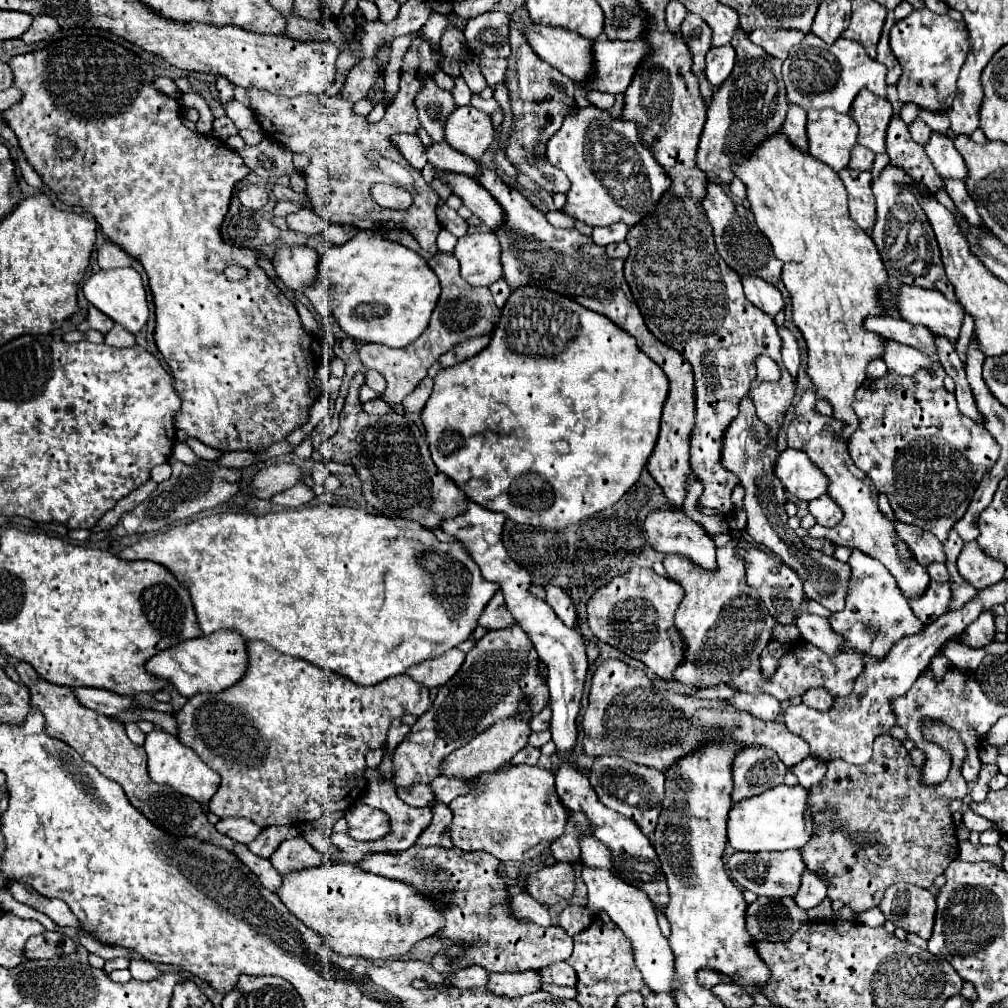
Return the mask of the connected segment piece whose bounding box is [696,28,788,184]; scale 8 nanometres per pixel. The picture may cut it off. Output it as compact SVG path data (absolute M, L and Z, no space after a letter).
M738 28L732 42L736 50L736 64L732 74L718 86L708 102L708 118L700 136L696 164L706 174L718 176L722 182L732 182L732 166L746 162L752 152L770 136L782 130L788 114L786 86L782 80L782 62L766 54L764 48L750 42L748 34Z

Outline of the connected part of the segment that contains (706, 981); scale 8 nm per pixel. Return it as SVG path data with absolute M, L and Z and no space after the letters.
M700 970L700 972L698 972L698 984L710 990L710 988L714 988L716 984L720 984L720 978L718 978L718 974L716 974L714 970Z

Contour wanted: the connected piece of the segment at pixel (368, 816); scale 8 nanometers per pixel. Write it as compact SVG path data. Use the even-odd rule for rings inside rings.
M358 804L346 810L344 814L348 822L348 834L354 840L378 840L390 832L390 820L382 810Z

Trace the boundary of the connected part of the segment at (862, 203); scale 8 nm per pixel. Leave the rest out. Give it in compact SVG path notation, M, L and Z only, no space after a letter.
M844 168L840 172L840 178L848 190L848 206L850 206L850 218L862 228L870 230L876 224L876 202L874 194L870 190L872 174L860 172L852 168Z

